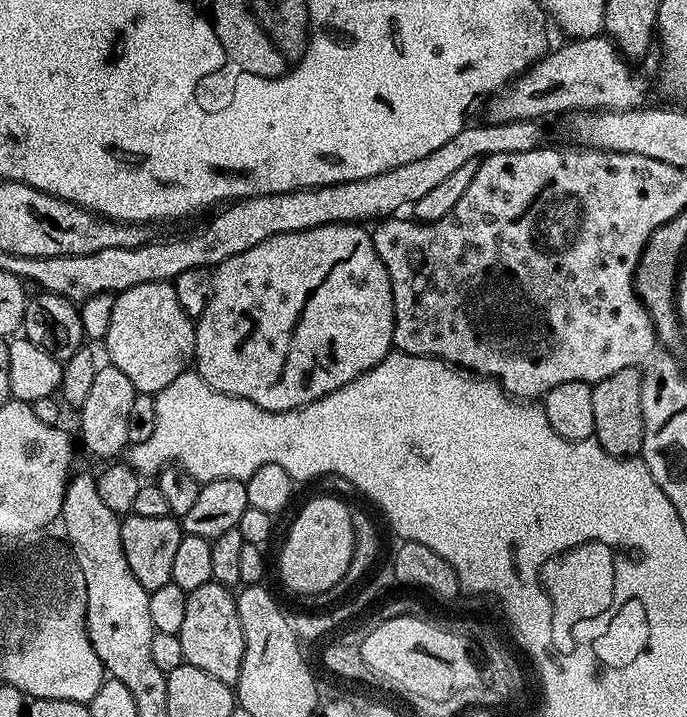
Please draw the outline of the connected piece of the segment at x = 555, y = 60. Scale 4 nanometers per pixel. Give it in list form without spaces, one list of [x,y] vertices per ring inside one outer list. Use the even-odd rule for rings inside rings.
[[[607,35],[569,39],[557,52],[540,57],[511,86],[491,97],[487,119],[494,124],[515,120],[540,120],[555,112],[594,112],[597,110],[629,110],[645,103],[648,84],[632,72],[629,61]]]

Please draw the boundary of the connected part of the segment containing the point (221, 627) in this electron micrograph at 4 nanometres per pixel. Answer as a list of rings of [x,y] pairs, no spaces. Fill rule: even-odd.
[[[213,582],[198,586],[198,590],[188,593],[179,637],[187,663],[198,666],[198,670],[206,670],[206,674],[218,678],[218,682],[235,685],[244,657],[244,635],[233,589]]]

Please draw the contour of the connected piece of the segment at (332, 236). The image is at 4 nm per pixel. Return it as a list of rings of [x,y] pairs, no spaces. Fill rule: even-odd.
[[[356,222],[324,224],[320,228],[311,228],[305,232],[291,232],[266,238],[266,242],[258,242],[258,246],[250,246],[250,250],[242,254],[234,254],[234,258],[222,262],[215,269],[212,278],[212,297],[208,299],[206,310],[195,321],[195,325],[194,368],[211,388],[231,396],[240,396],[244,400],[254,402],[267,412],[289,412],[295,408],[305,408],[315,400],[322,399],[326,394],[346,386],[354,378],[358,378],[366,370],[382,362],[382,358],[386,358],[388,353],[393,351],[394,298],[390,290],[390,278],[386,274],[386,266],[374,250],[371,231]]]

